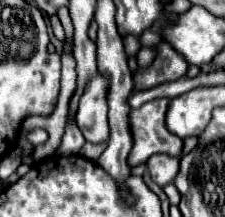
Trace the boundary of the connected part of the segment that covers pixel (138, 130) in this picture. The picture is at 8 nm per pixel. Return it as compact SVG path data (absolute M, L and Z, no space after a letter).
M161 98L161 100L151 100L137 110L131 110L129 128L131 128L133 148L127 158L129 166L145 164L151 154L159 154L159 152L169 156L181 154L183 140L177 136L171 136L165 130L167 106L169 106L169 100Z

